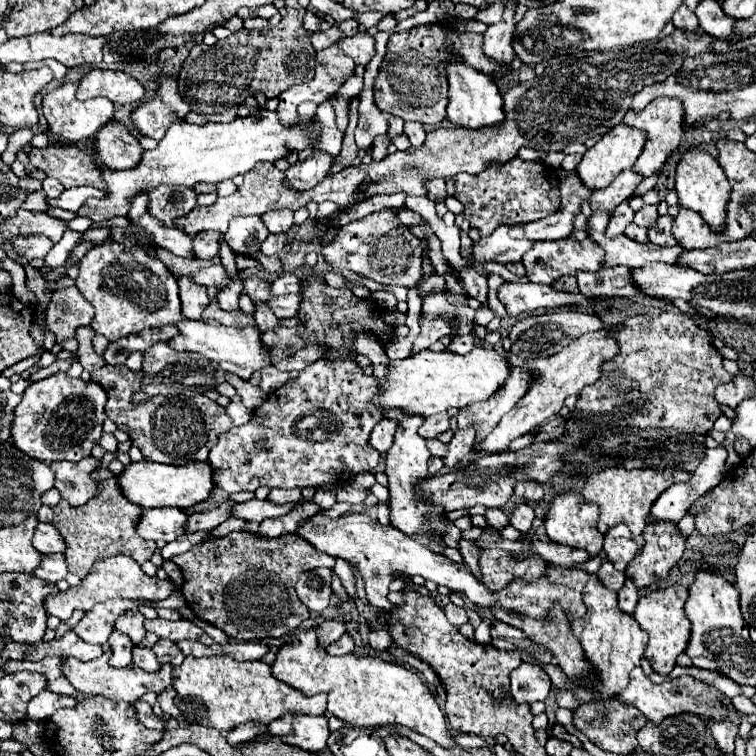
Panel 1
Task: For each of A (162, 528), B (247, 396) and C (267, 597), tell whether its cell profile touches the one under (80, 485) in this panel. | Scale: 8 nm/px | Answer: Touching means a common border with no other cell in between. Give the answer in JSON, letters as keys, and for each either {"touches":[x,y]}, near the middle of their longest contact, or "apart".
{"A":"apart","B":"apart","C":"apart"}

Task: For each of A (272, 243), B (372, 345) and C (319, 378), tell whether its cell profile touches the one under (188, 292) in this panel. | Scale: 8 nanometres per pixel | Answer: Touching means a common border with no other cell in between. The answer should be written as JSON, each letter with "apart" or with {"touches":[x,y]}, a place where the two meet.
{"A":"apart","B":"apart","C":"apart"}

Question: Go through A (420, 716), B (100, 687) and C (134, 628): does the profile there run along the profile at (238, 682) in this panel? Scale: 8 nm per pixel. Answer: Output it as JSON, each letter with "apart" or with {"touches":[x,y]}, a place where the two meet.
{"A":{"touches":[288,684]},"B":{"touches":[172,676]},"C":"apart"}

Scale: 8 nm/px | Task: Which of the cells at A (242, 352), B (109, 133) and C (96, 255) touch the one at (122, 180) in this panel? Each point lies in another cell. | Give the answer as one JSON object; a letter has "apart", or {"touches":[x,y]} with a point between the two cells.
{"A":"apart","B":{"touches":[128,168]},"C":"apart"}

